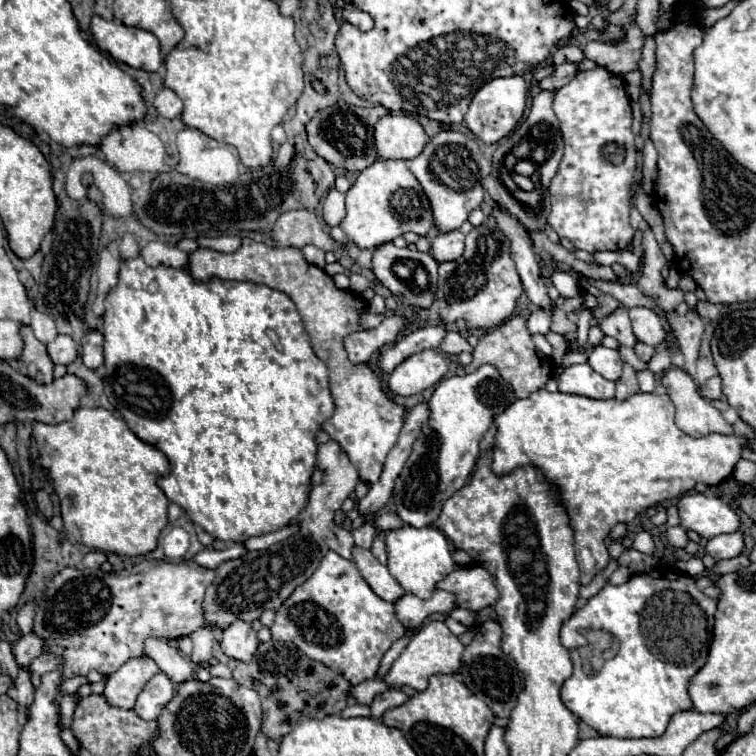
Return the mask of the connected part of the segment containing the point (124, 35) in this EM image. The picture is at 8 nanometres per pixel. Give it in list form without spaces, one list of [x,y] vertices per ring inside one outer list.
[[[93,17],[91,33],[99,49],[109,53],[115,61],[143,71],[157,71],[161,67],[159,41],[145,29],[105,21],[103,17]]]

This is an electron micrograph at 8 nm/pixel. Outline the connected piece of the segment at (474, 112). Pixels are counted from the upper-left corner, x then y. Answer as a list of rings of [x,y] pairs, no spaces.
[[[511,75],[511,77],[493,79],[475,93],[475,97],[469,105],[469,111],[465,115],[465,123],[471,129],[471,133],[475,137],[479,137],[483,143],[497,143],[499,139],[509,135],[515,129],[515,125],[519,123],[519,119],[523,117],[525,99],[527,99],[527,85],[523,81],[523,77]]]

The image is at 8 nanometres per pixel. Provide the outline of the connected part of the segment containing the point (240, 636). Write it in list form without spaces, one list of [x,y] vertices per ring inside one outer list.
[[[237,619],[233,621],[225,631],[223,631],[223,639],[221,639],[221,649],[227,657],[237,659],[237,661],[245,661],[249,663],[249,659],[253,659],[255,651],[257,651],[259,639],[257,633],[251,629],[249,623]]]

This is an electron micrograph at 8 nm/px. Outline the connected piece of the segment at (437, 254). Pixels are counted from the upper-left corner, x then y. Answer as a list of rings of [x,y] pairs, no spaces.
[[[451,231],[445,235],[435,235],[431,255],[443,263],[443,261],[457,261],[463,255],[465,249],[465,235],[461,231]]]

